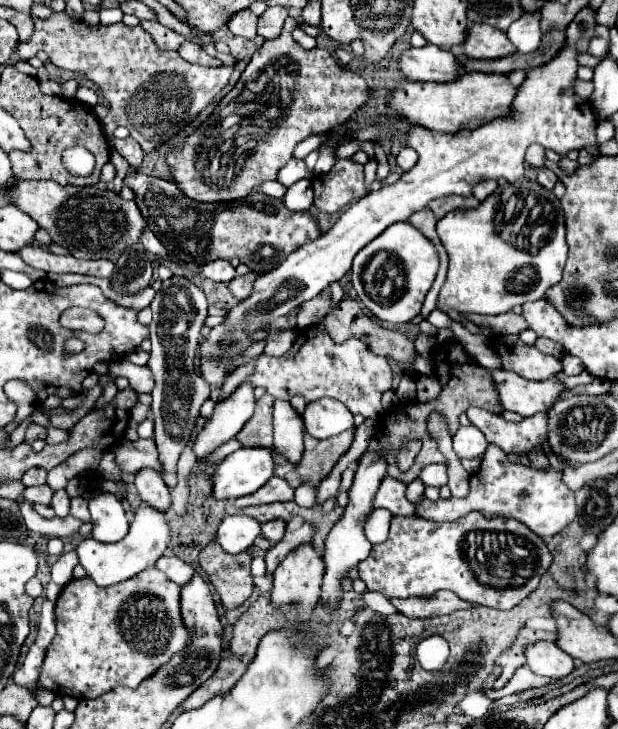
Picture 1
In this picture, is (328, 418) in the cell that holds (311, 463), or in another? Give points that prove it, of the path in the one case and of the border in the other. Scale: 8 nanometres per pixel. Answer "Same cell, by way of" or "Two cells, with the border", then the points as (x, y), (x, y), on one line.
Two cells, with the border (305, 433), (308, 433), (312, 438), (327, 440), (332, 436), (337, 436), (355, 427)

